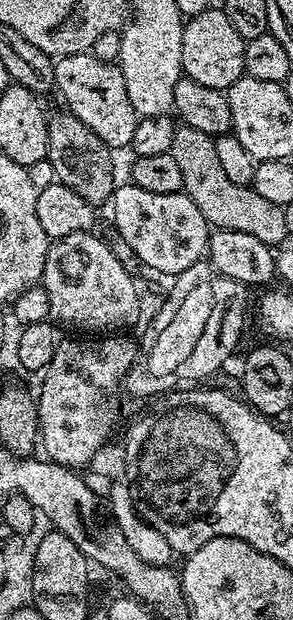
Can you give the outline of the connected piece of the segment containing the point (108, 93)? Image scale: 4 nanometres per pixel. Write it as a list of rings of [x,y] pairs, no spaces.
[[[92,51],[57,58],[54,61],[54,89],[62,92],[66,100],[65,108],[76,115],[76,119],[80,119],[80,123],[84,123],[84,127],[95,133],[109,149],[118,151],[132,145],[140,118],[128,100],[124,75],[115,62],[96,59]]]

